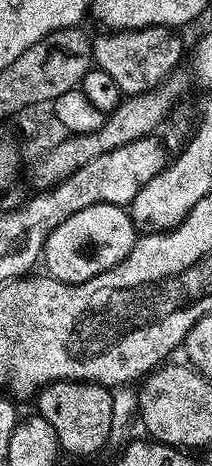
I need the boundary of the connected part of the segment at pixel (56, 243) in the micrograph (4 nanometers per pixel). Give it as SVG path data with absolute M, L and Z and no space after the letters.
M99 203L71 215L48 235L42 248L46 273L65 284L89 281L114 268L133 249L137 227L130 213L117 204Z

